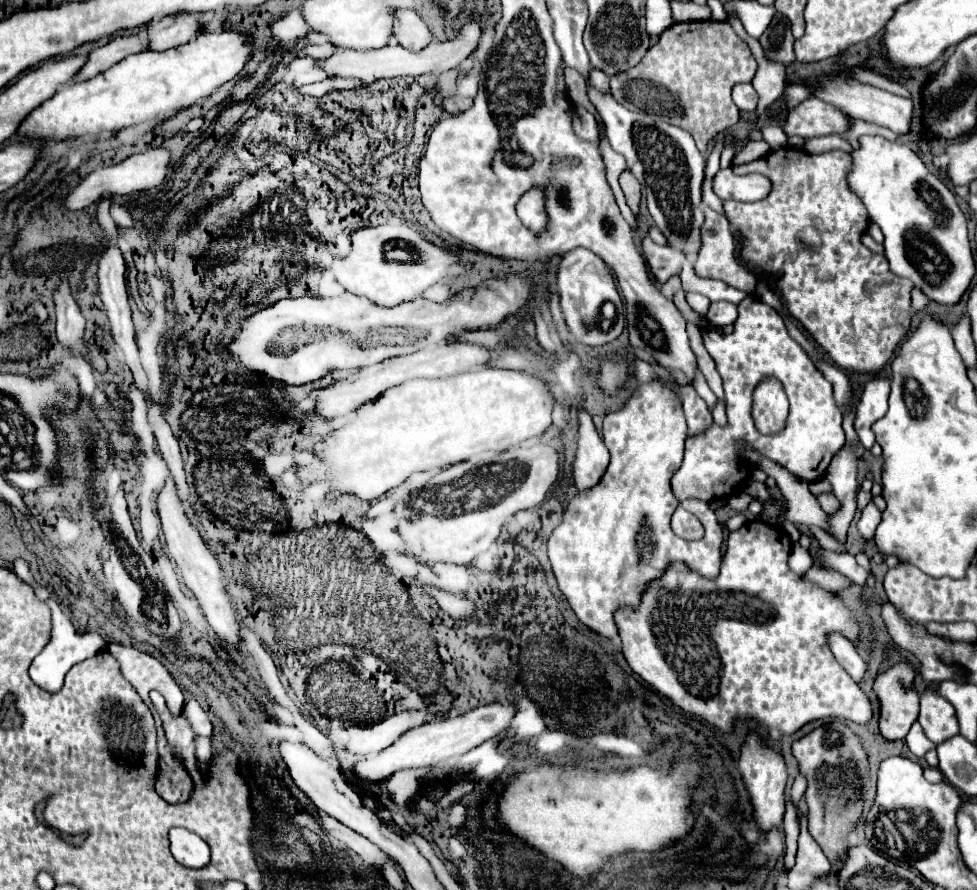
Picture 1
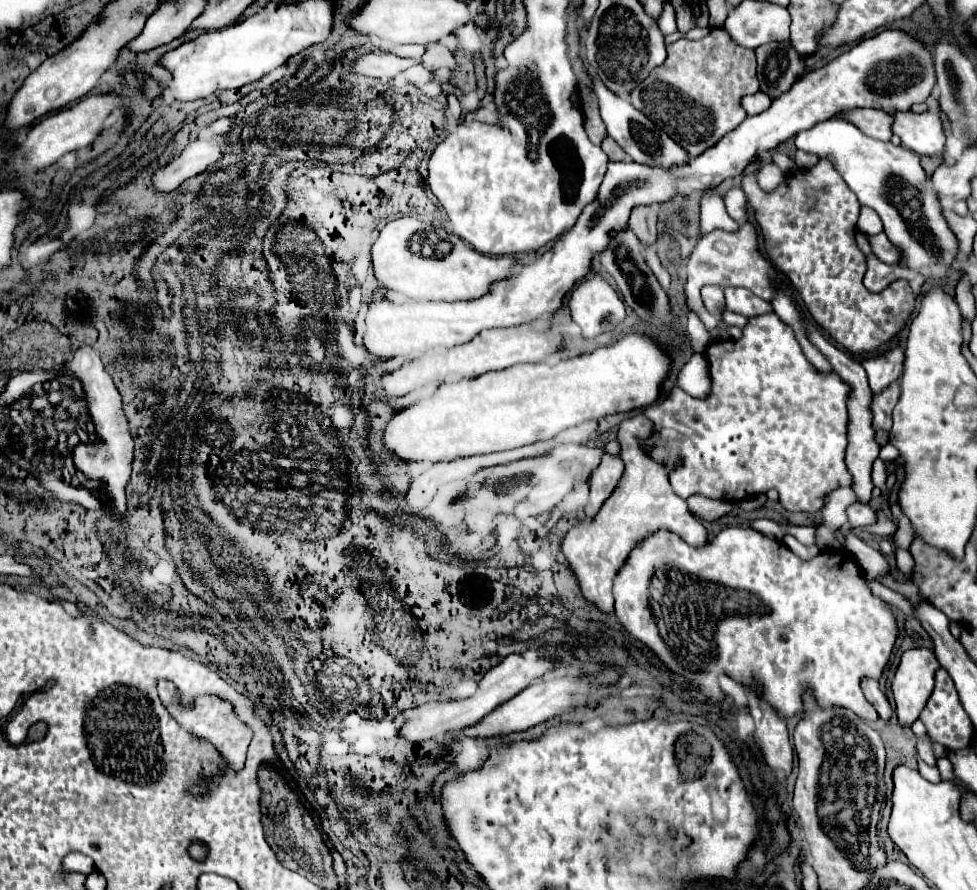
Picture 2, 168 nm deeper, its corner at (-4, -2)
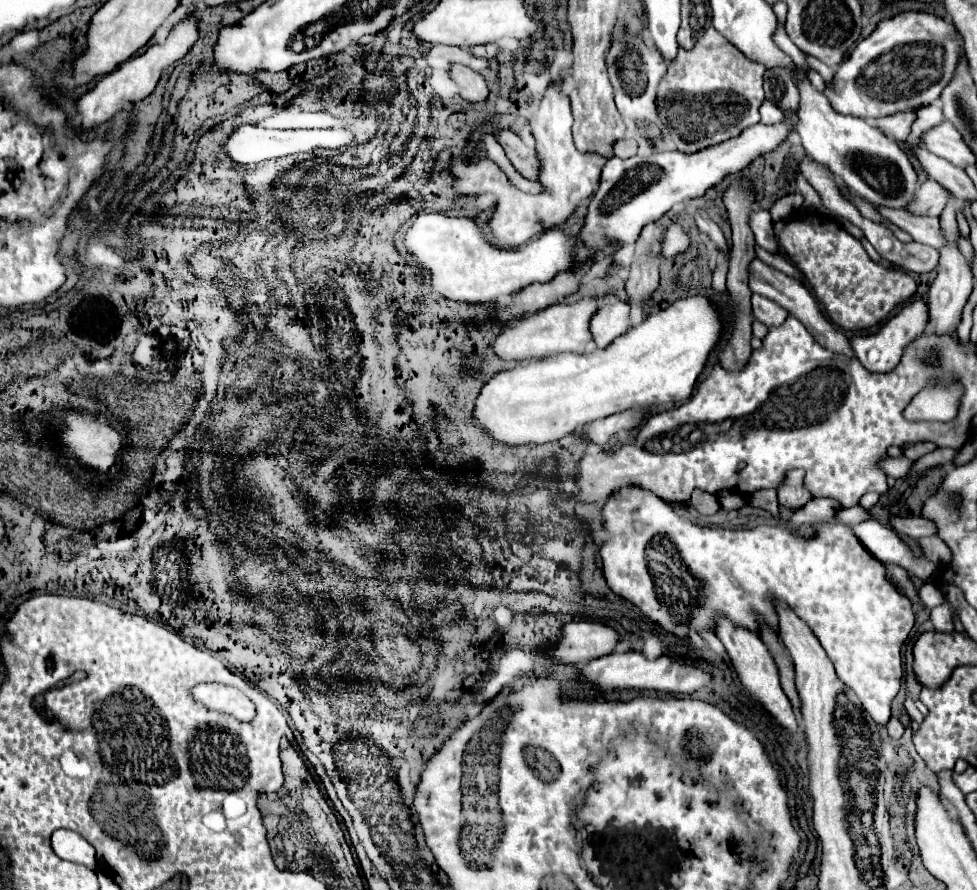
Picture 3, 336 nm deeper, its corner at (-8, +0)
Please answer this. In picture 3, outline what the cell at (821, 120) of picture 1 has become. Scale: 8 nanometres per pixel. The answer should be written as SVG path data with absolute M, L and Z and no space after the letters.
M898 112L898 114L890 114L884 118L876 118L874 126L878 130L882 130L886 136L894 138L896 142L904 142L910 134L910 126L914 122L914 112Z

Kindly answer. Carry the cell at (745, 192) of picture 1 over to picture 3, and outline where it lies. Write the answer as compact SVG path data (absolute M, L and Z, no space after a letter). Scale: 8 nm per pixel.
M756 210L750 214L750 228L754 232L756 244L766 248L768 252L778 252L776 236L772 232L772 218L768 210Z

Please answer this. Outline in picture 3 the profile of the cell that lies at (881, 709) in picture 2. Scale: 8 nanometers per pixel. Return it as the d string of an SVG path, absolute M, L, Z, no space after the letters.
M892 716L892 718L888 720L888 724L886 724L886 730L888 730L890 738L898 740L898 738L904 734L904 724L902 724L902 722L900 722L896 716Z

